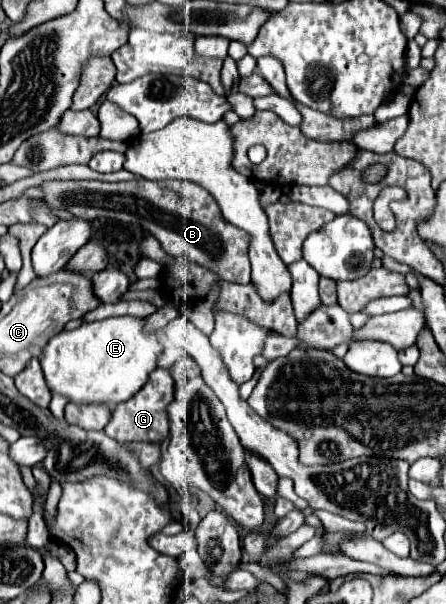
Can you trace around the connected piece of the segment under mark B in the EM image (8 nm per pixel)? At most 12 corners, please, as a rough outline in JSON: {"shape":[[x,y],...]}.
{"shape":[[45,181],[73,217],[139,223],[169,255],[251,281],[245,231],[181,181]]}

